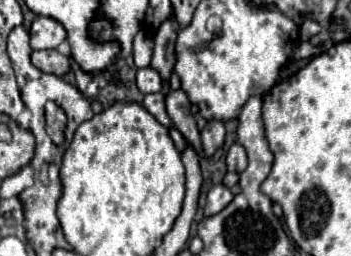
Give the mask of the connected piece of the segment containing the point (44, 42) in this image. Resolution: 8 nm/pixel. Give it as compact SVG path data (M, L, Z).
M37 17L29 29L31 49L55 49L65 41L65 29L61 23L49 17Z

